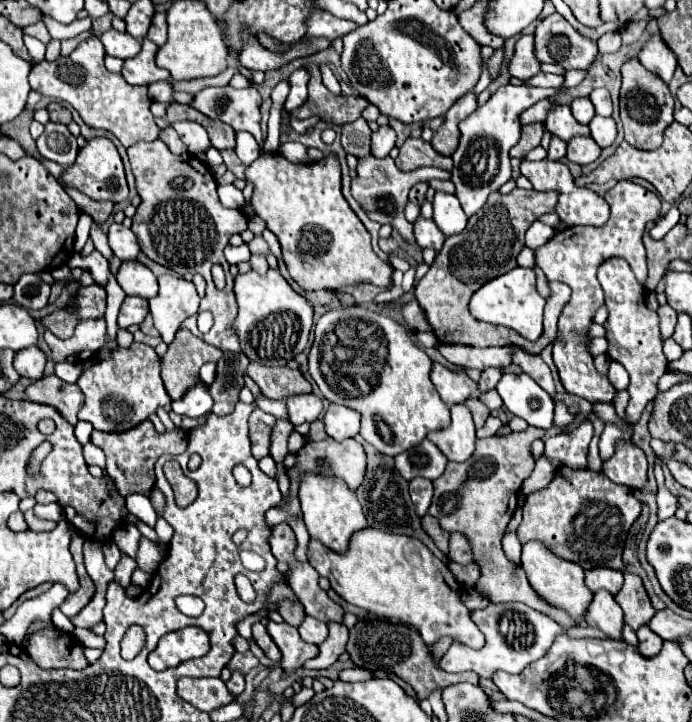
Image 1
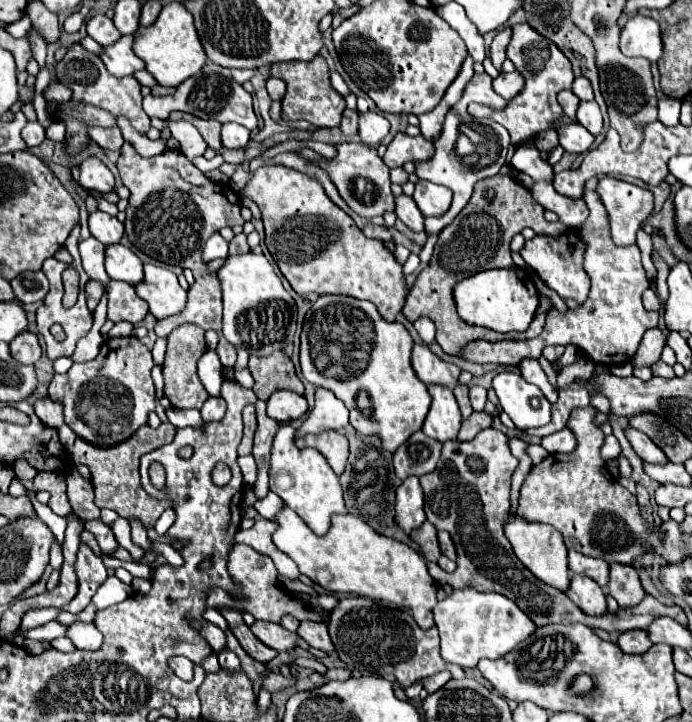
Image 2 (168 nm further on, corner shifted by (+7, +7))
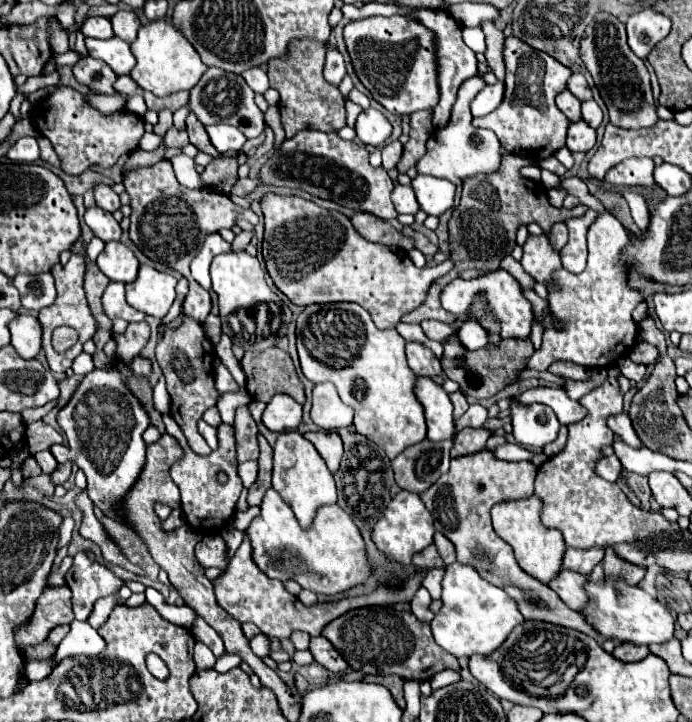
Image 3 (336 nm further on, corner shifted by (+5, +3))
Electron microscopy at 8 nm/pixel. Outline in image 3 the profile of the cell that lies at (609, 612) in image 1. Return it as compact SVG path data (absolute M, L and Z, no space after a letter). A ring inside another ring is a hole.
M564 568L558 572L554 580L548 582L548 586L564 600L566 606L570 606L572 610L580 610L588 602L588 596L584 592L584 582L586 582L586 576Z

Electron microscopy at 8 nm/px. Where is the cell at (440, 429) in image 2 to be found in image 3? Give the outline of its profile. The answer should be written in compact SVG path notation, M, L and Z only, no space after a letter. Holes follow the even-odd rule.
M418 376L414 384L414 394L420 400L426 416L428 438L430 440L448 440L454 436L456 426L452 418L452 402L442 386L432 378Z

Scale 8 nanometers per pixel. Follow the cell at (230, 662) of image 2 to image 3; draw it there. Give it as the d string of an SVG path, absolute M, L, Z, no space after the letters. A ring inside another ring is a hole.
M196 616L196 620L192 622L190 632L194 634L194 638L196 638L196 640L200 640L202 644L206 644L206 646L214 652L214 656L216 656L216 658L224 654L224 644L222 644L220 636L218 636L218 634L216 634L216 630L214 630L214 628L210 628L210 626L200 618L200 616Z

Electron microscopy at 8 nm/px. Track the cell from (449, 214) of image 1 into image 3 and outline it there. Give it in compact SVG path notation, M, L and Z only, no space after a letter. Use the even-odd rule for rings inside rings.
M418 174L412 180L412 188L416 192L420 208L426 214L440 216L448 208L452 208L452 202L454 202L454 184L450 184L450 180Z

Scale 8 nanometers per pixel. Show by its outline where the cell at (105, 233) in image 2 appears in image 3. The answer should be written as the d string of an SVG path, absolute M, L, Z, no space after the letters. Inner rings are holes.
M100 206L86 208L84 220L86 220L86 224L90 226L90 230L100 240L104 240L104 242L108 242L108 240L120 240L120 234L122 234L120 224L114 220L114 216L110 212L102 210Z

